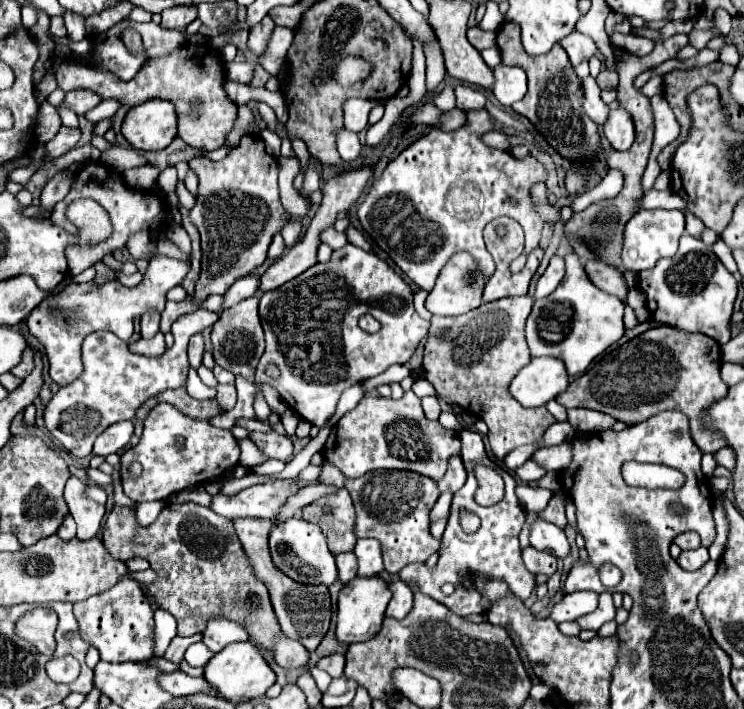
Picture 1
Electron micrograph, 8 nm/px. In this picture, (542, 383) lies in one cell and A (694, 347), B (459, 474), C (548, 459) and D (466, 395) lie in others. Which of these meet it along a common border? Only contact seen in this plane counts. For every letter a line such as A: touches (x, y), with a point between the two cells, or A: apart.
A: touches (565, 390)
B: apart
C: apart
D: touches (514, 397)

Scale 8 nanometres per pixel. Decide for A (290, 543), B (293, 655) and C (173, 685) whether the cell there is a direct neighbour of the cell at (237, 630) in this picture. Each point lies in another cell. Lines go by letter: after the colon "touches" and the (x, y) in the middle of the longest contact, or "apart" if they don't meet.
A: apart
B: apart
C: apart

